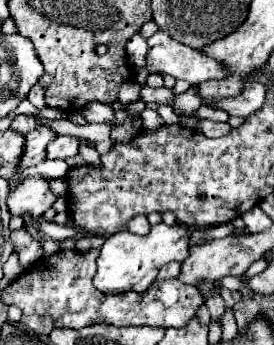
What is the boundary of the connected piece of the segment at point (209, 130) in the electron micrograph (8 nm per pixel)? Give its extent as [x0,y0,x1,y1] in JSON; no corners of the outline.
[200,120,230,138]

